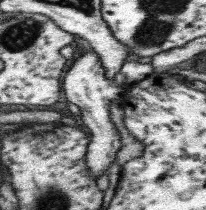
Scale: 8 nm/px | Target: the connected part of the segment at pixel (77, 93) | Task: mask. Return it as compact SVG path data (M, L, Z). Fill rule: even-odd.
M88 48L78 50L78 57L72 59L72 64L64 76L62 76L62 92L67 102L78 106L82 124L88 129L90 134L88 145L86 146L86 155L84 156L85 165L88 167L90 178L94 182L103 175L104 171L108 176L108 166L115 159L117 151L122 146L120 137L109 119L108 105L110 100L120 98L124 89L122 86L110 85L104 77L104 69L98 55Z

